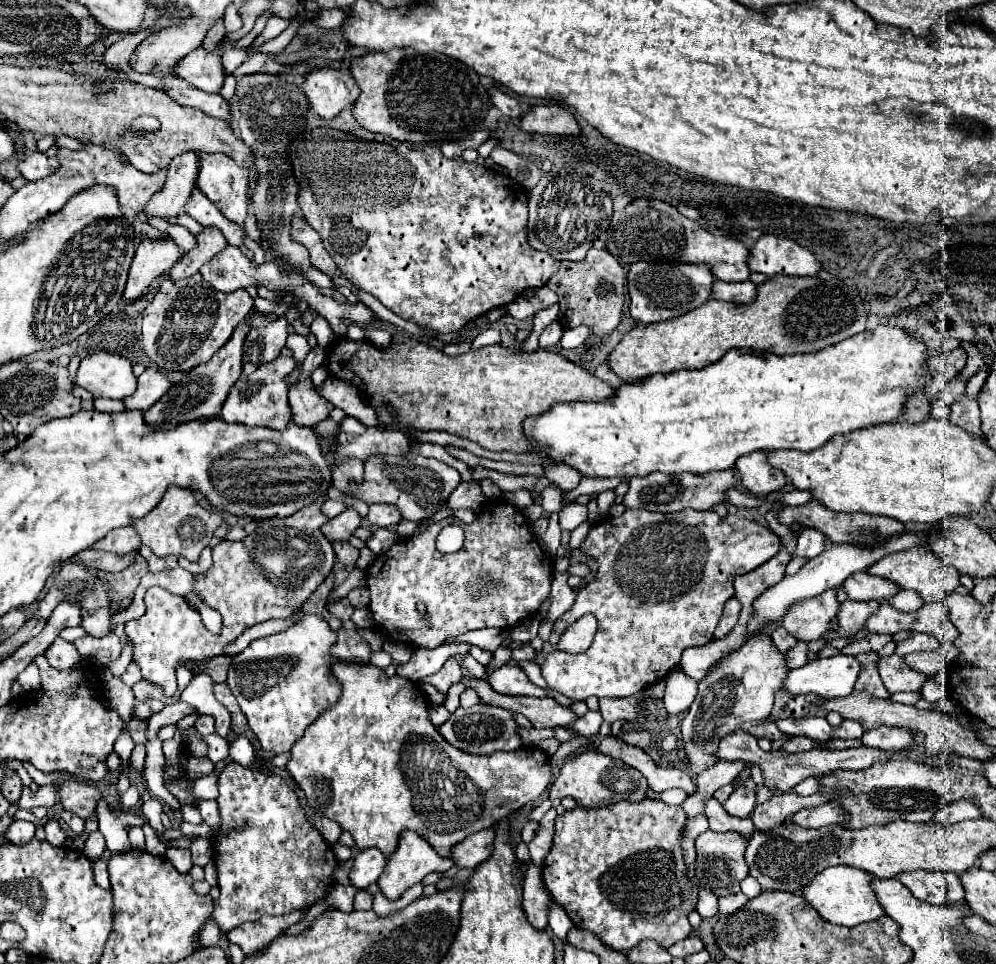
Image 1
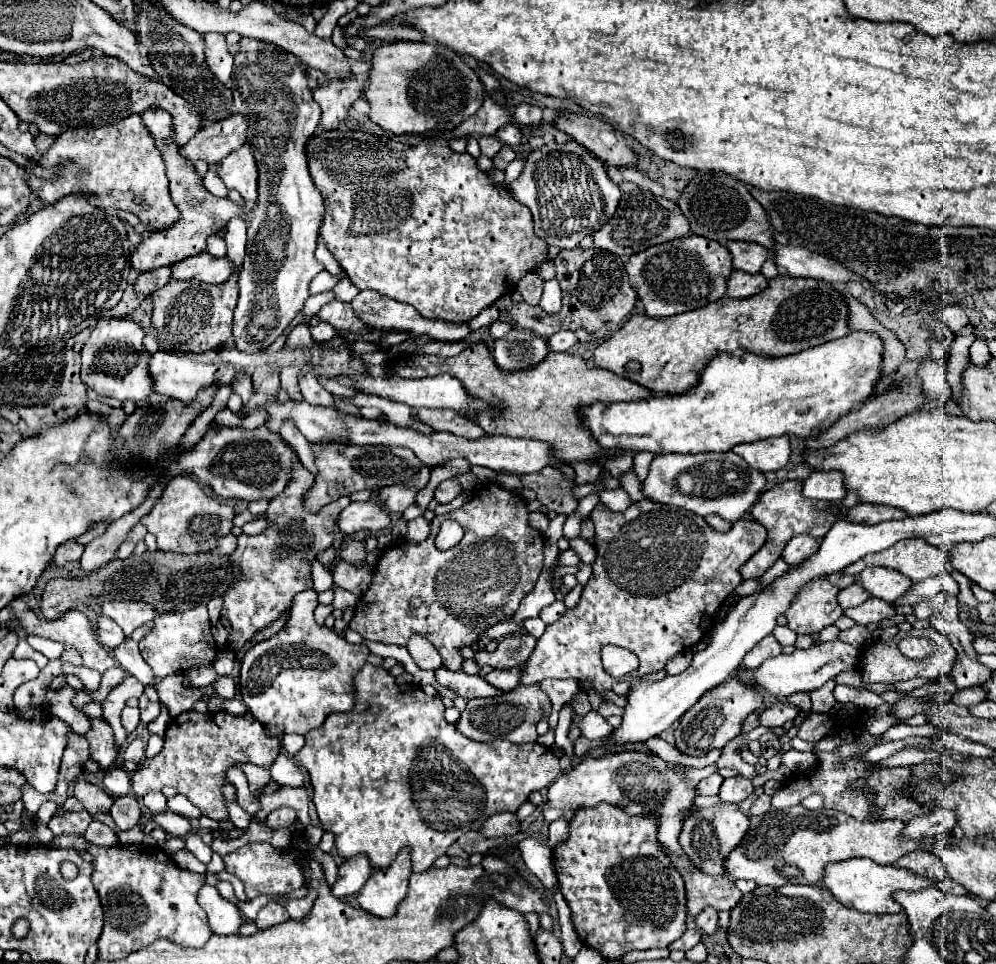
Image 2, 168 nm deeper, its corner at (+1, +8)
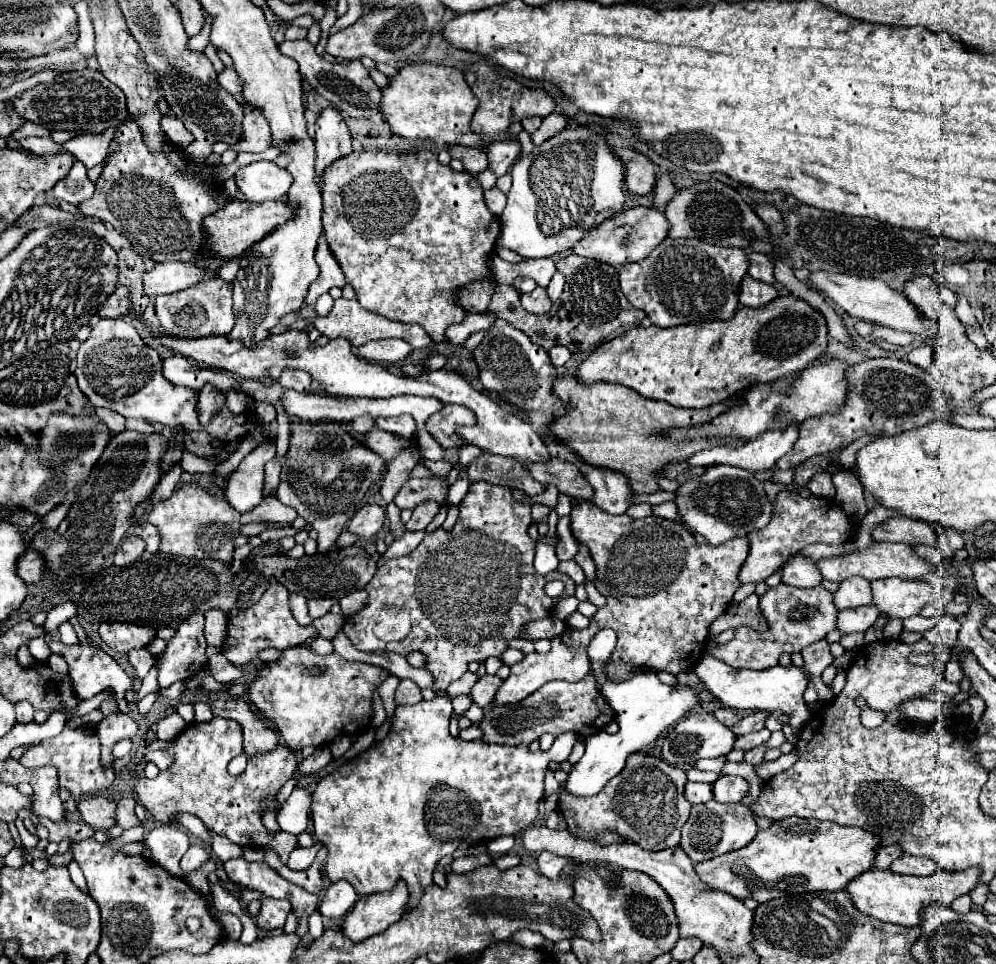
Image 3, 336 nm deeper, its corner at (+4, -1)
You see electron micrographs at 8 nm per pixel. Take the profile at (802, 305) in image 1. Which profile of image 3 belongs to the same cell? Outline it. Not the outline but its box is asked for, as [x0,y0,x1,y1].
[579,295,827,407]

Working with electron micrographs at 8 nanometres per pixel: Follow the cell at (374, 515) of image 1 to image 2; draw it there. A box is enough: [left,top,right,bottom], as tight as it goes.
[378,484,418,514]

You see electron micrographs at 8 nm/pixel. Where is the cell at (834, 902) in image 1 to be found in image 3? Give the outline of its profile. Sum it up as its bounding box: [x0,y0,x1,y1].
[845,869,979,927]

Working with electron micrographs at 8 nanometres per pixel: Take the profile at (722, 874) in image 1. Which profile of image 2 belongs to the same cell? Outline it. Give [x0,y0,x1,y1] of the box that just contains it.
[680,804,748,874]

